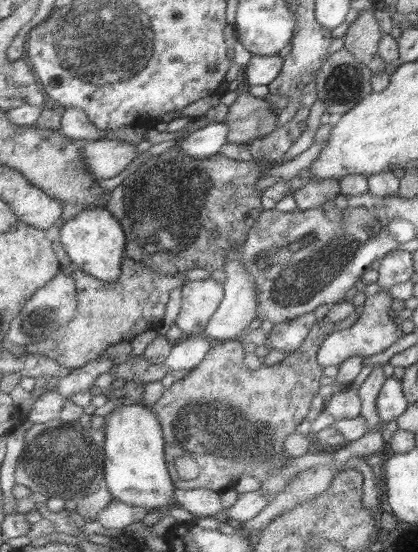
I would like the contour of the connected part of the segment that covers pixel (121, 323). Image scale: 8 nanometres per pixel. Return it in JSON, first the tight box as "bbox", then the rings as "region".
{"bbox":[25,257,187,370],"region":[[[131,257],[123,260],[123,273],[117,282],[103,282],[76,267],[72,267],[72,271],[78,287],[78,311],[73,321],[61,326],[60,330],[42,342],[25,346],[27,353],[43,354],[72,370],[97,361],[105,350],[115,344],[129,342],[143,332],[158,329],[165,316],[171,292],[179,285],[182,284],[183,289],[187,284],[182,280],[181,272],[165,274]]]}

